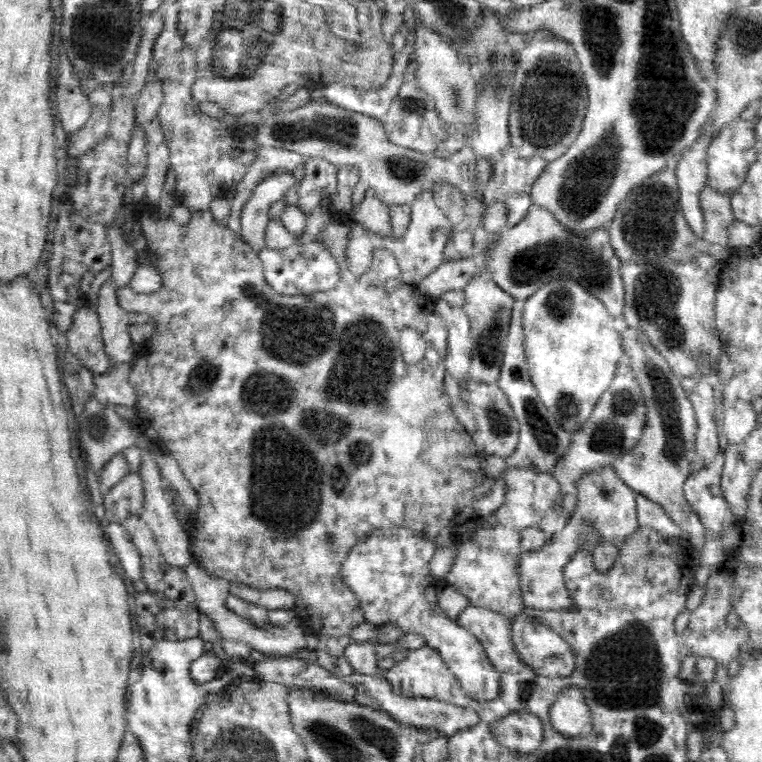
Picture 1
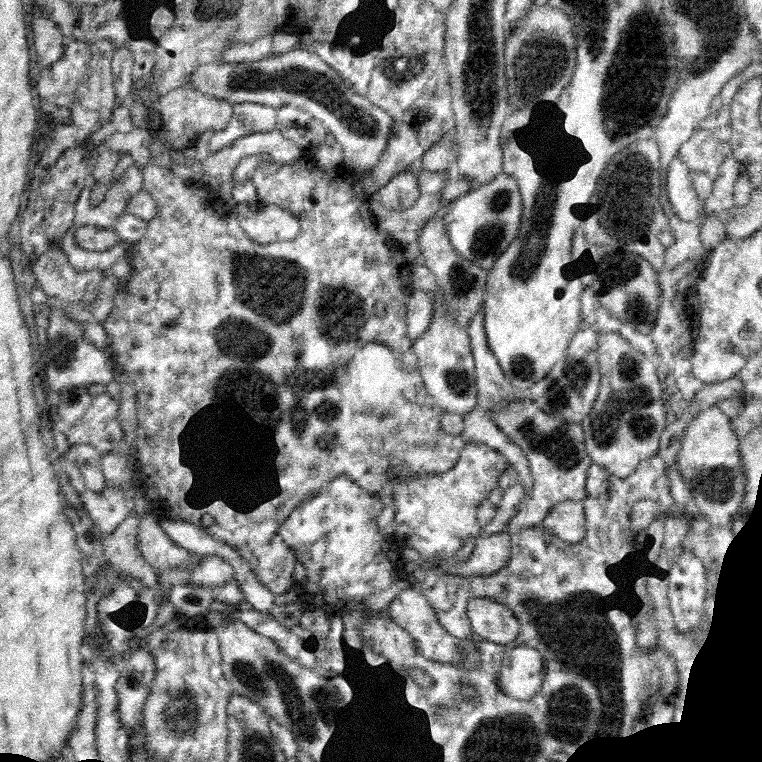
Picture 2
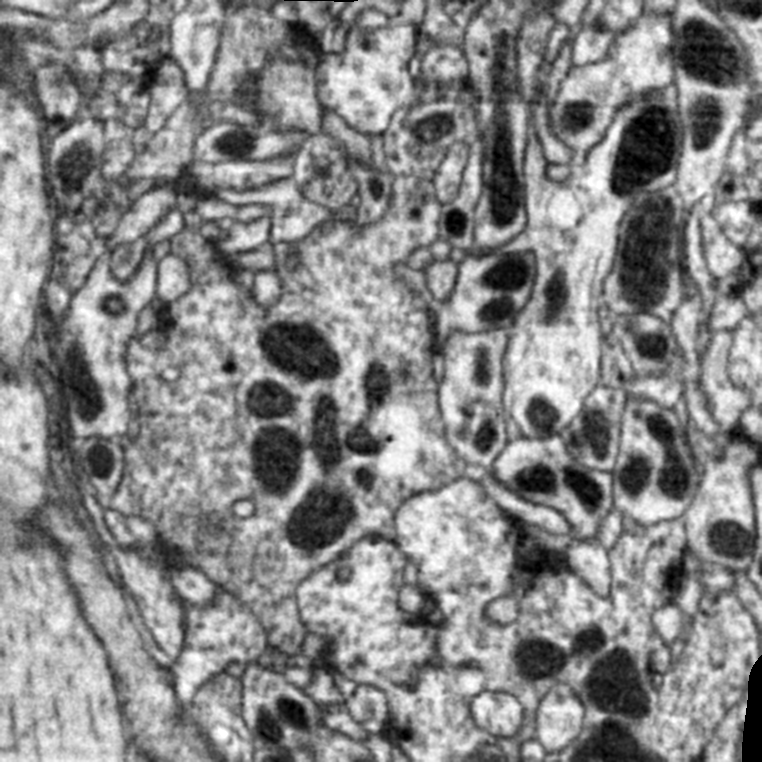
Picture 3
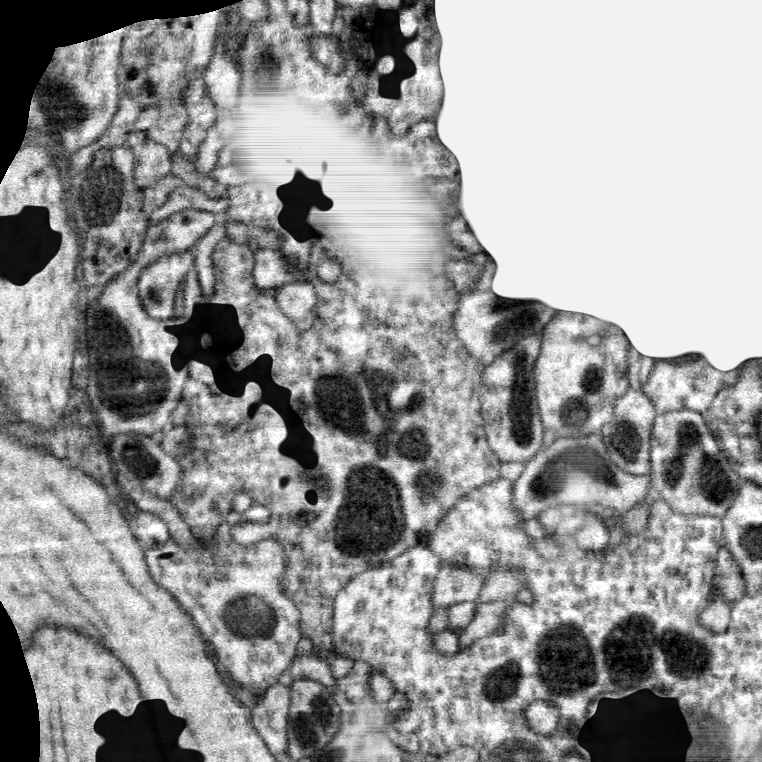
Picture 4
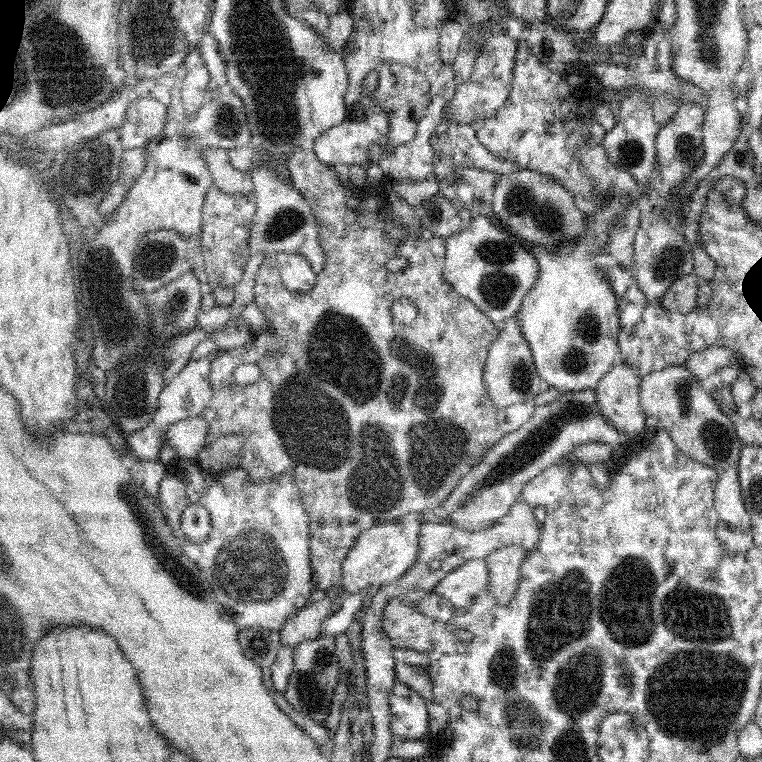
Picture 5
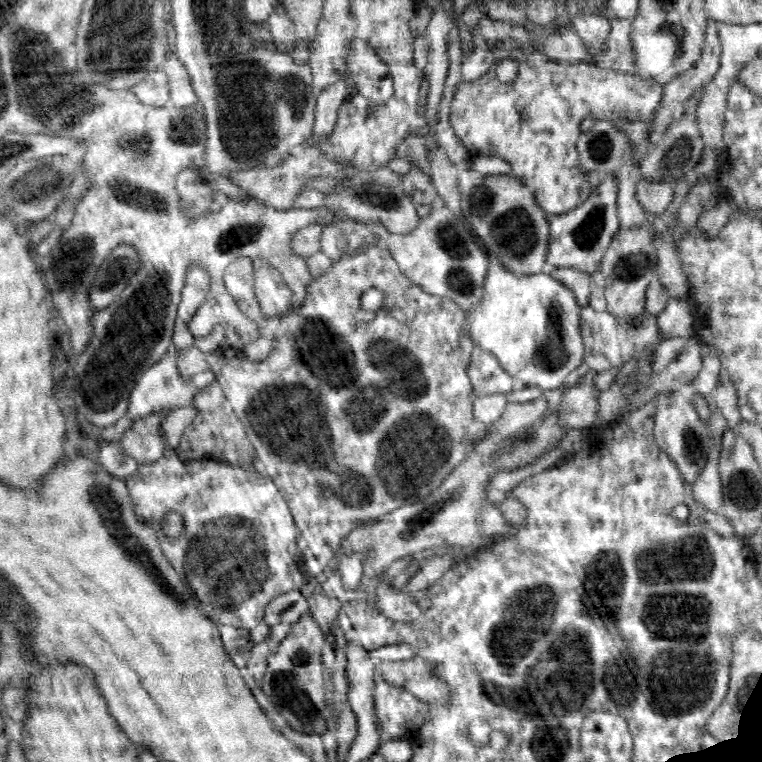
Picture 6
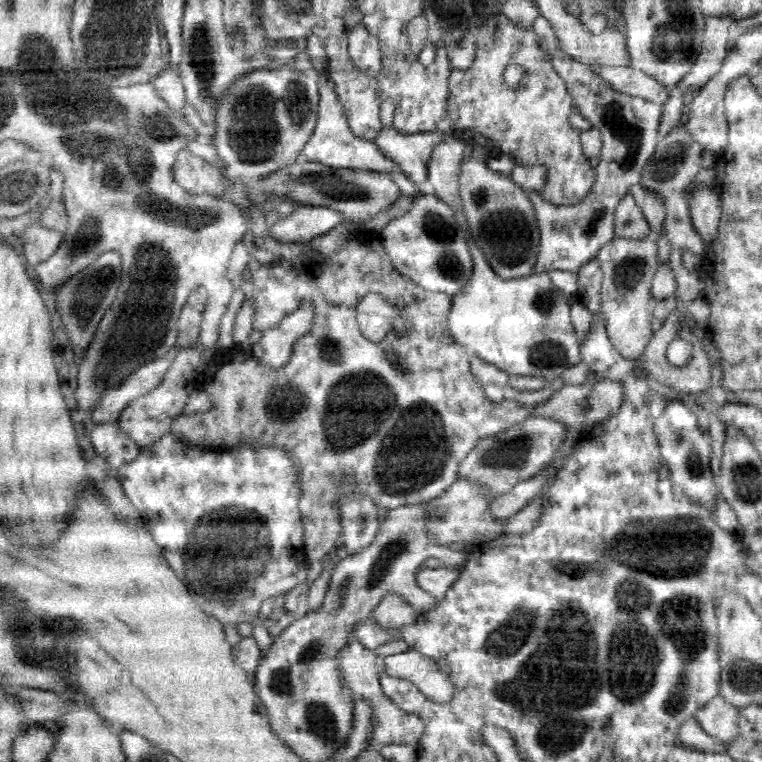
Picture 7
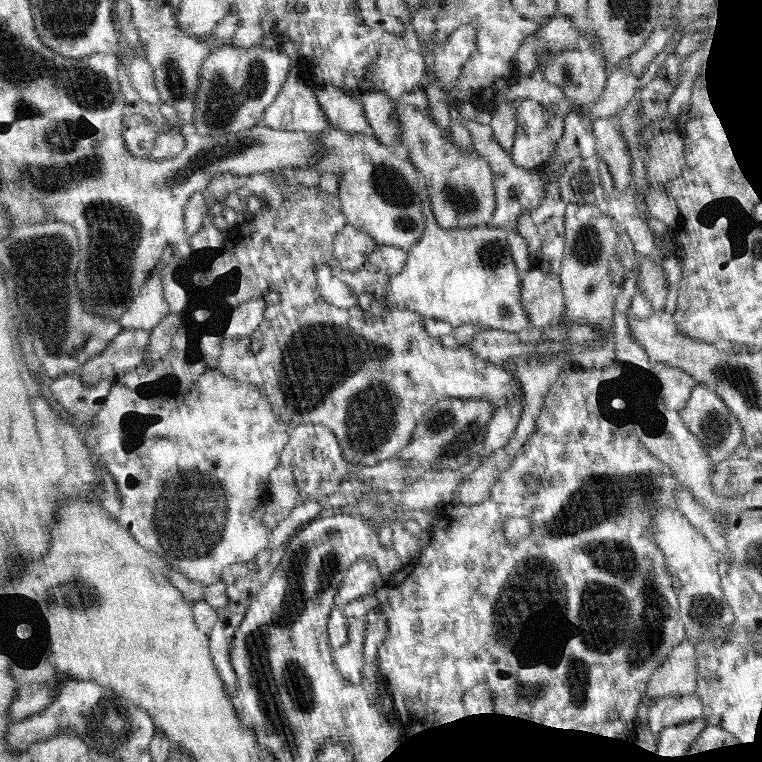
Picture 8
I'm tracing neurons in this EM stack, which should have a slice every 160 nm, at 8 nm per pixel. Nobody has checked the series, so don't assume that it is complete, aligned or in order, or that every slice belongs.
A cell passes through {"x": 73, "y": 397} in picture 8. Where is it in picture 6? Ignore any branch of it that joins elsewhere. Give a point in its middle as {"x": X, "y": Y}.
{"x": 112, "y": 456}

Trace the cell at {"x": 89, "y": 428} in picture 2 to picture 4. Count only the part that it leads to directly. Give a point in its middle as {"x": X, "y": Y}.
{"x": 339, "y": 375}

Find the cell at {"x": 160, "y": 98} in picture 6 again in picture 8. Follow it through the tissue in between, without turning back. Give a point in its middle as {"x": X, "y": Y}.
{"x": 142, "y": 73}

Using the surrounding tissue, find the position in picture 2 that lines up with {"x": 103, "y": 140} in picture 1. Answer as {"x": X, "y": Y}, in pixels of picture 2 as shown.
{"x": 83, "y": 84}

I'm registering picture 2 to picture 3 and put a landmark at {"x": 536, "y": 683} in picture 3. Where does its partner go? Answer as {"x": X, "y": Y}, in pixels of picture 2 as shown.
{"x": 506, "y": 621}

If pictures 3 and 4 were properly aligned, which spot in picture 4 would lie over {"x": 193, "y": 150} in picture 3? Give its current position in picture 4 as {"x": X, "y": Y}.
{"x": 225, "y": 164}

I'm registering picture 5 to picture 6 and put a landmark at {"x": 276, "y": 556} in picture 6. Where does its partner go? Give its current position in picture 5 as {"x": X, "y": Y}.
{"x": 300, "y": 552}

